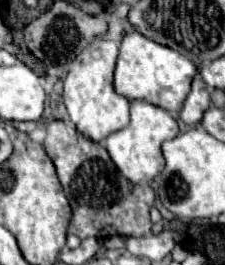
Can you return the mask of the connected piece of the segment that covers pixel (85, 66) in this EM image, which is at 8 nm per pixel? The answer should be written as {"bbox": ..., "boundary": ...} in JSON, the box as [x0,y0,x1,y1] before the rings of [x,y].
{"bbox":[63,40,129,142],"boundary":[[[95,40],[87,46],[69,66],[69,74],[63,86],[63,102],[67,106],[71,122],[77,130],[93,140],[101,142],[109,134],[129,124],[129,100],[119,96],[113,88],[113,70],[119,54],[119,44],[113,40]]]}

